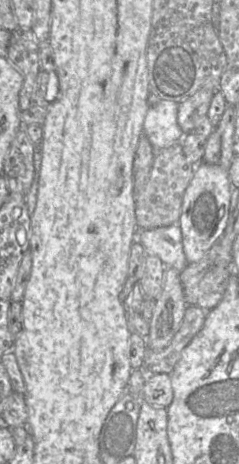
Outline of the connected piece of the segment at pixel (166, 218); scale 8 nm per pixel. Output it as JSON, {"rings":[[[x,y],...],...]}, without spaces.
{"rings":[[[182,141],[160,150],[154,150],[153,165],[148,180],[135,195],[138,230],[152,230],[179,223],[184,194],[192,181],[196,165],[187,159]]]}

